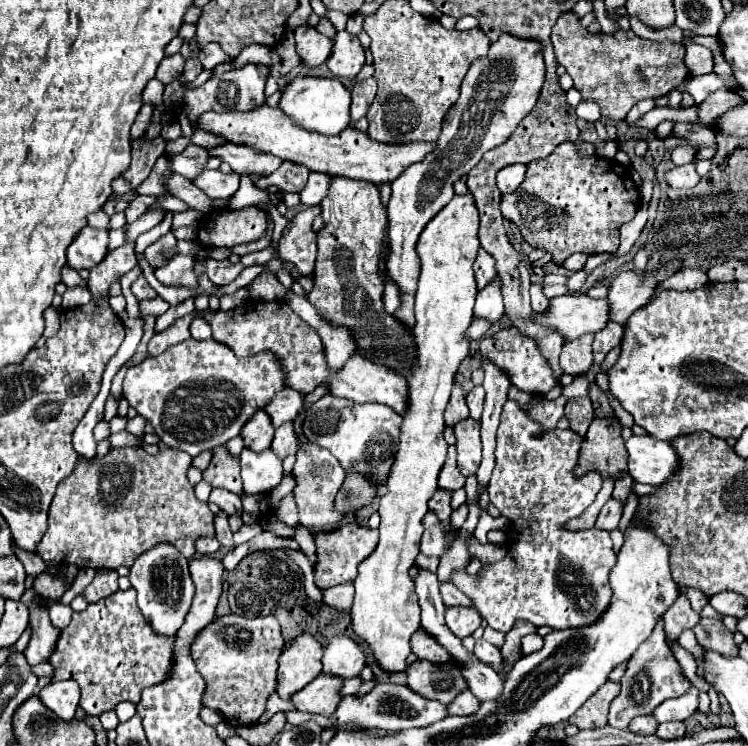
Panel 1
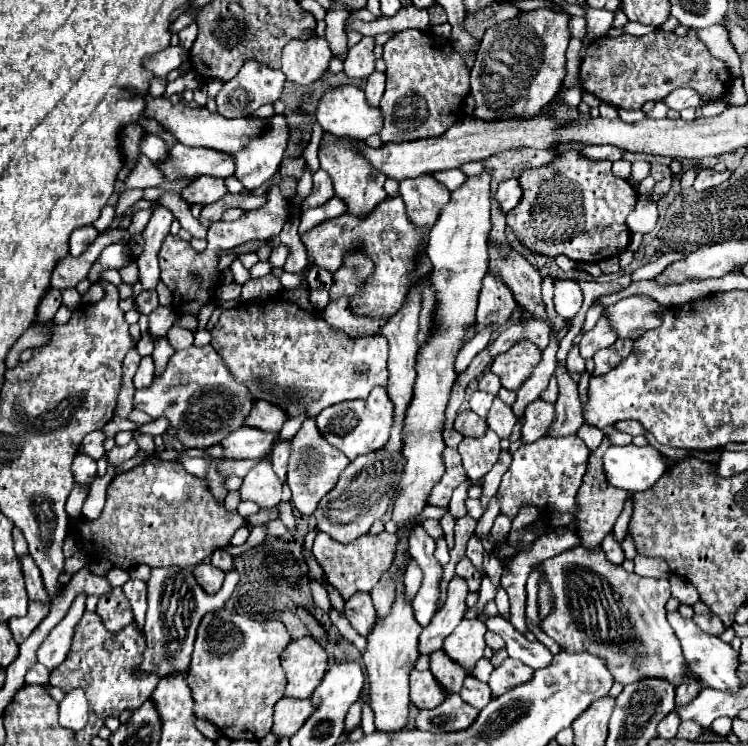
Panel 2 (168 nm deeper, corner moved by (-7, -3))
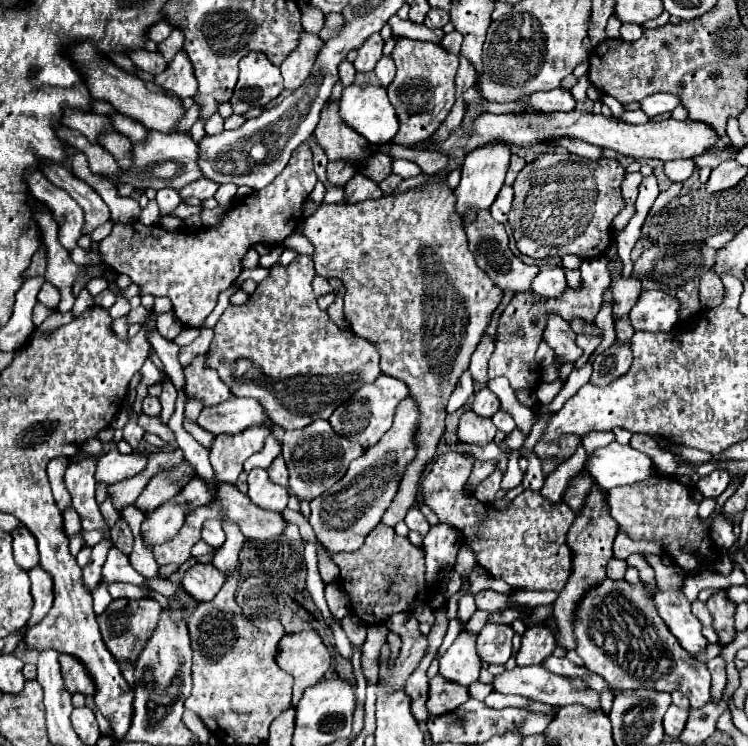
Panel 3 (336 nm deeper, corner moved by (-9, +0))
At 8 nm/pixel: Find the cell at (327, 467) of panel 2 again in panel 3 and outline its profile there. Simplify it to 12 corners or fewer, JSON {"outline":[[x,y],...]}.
{"outline":[[328,420],[290,430],[290,494],[314,500],[366,450]]}

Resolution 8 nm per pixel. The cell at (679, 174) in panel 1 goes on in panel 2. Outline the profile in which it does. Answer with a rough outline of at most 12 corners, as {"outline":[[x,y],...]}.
{"outline":[[704,169],[696,175],[694,189],[706,191],[724,183],[730,171]]}

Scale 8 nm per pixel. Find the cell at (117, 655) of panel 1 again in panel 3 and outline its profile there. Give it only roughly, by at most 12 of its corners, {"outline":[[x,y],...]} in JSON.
{"outline":[[60,654],[66,690],[92,698],[92,678],[74,656]]}

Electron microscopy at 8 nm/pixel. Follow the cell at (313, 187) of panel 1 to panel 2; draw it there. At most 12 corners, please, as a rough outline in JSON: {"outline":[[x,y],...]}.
{"outline":[[326,171],[312,175],[312,193],[302,211],[320,207],[334,197]]}

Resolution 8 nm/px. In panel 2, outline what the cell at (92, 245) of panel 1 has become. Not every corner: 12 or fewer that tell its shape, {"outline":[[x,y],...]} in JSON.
{"outline":[[78,227],[70,235],[70,255],[80,257],[98,231]]}

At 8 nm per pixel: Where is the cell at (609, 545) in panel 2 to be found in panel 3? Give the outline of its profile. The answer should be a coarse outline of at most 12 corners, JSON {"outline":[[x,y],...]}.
{"outline":[[612,558],[608,576],[612,580],[624,578],[628,564]]}

